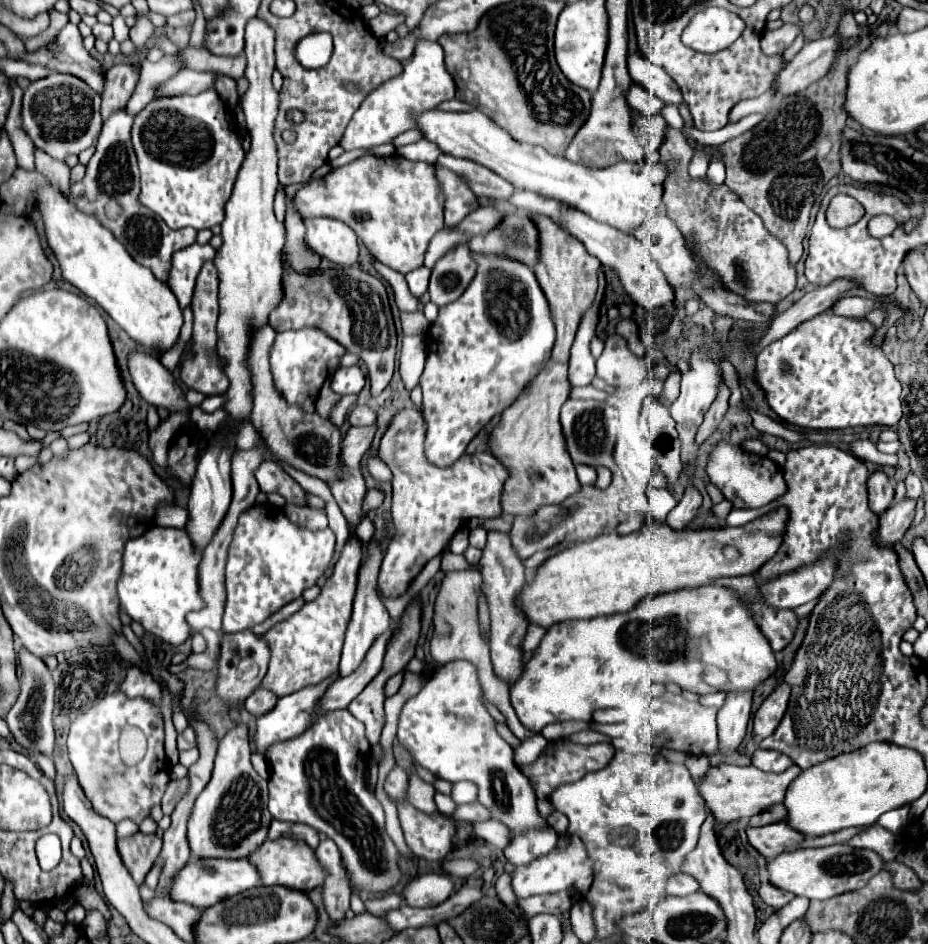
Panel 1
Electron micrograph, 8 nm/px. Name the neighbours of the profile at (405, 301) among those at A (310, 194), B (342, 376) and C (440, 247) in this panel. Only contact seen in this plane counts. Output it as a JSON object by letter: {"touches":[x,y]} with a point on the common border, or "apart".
{"A":{"touches":[388,266]},"B":"apart","C":"apart"}

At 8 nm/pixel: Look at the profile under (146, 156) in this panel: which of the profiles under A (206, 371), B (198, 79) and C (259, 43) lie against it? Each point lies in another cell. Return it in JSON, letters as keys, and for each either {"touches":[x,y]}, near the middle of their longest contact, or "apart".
{"A":"apart","B":{"touches":[186,94]},"C":{"touches":[233,187]}}

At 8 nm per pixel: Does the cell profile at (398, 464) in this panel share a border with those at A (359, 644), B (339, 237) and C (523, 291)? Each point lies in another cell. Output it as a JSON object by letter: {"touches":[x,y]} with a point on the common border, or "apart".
{"A":{"touches":[378,570]},"B":"apart","C":{"touches":[425,452]}}

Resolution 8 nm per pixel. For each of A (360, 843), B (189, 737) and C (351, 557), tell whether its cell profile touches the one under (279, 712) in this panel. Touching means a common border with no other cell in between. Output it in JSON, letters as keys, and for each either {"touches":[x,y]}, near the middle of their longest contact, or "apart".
{"A":{"touches":[286,740]},"B":"apart","C":{"touches":[301,689]}}

